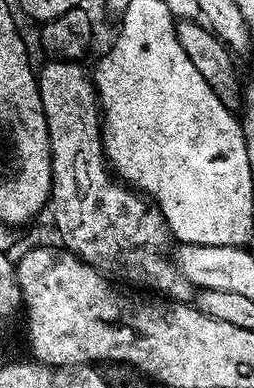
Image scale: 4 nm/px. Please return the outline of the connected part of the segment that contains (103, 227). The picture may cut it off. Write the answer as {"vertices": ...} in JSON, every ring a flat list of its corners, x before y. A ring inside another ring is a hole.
{"vertices":[[50,60,43,70,37,71,38,87,40,88,40,100,44,104,44,116,48,120,48,134,50,136,50,155,54,158,52,160,52,176,54,177,54,184,50,190,49,205,54,206,54,226,58,229,58,234,62,237,61,245,72,253,77,254,78,257,83,258,90,266,94,266,97,270,102,271,103,274,109,276,111,279,117,280,119,278,122,282,131,282,131,287,142,288,138,286,147,286,147,291,162,292,158,290,174,290,180,283,180,275,177,266,174,265,171,258,172,235,166,226,166,221,157,206,151,204,139,191,129,187,125,182,116,180,112,173,107,160,106,148,102,144,102,115,100,113,100,103,98,101,98,92,94,88,91,75,84,67,78,66,77,61,74,60]]}

